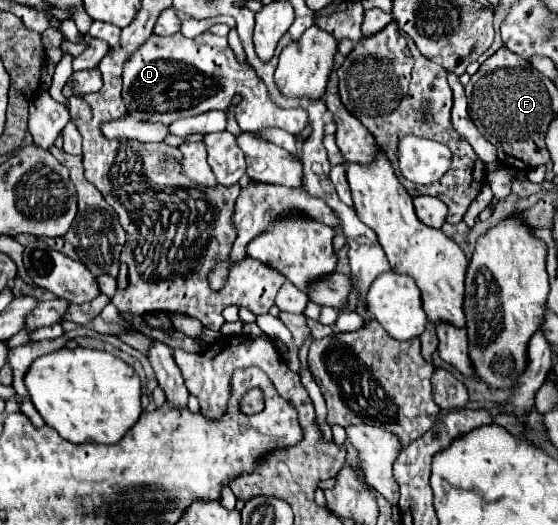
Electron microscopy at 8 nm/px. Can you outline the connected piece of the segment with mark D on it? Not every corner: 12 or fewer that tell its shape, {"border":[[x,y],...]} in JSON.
{"border":[[209,30],[151,34],[125,62],[129,116],[171,124],[227,110],[242,131],[297,134],[255,70]]}

